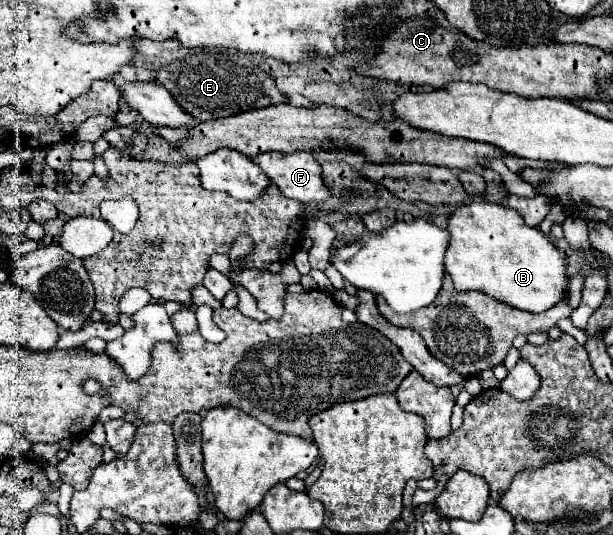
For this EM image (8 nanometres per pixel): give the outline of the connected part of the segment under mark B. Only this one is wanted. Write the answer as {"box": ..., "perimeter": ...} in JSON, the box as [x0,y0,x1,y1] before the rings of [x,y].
{"box":[445,200,567,312],"perimeter":[[[477,200],[469,206],[459,206],[449,218],[447,230],[451,234],[451,244],[445,254],[445,270],[453,278],[457,290],[479,290],[499,302],[525,312],[545,312],[567,298],[567,260],[559,254],[549,236],[545,236],[539,228],[525,226],[517,210],[503,208],[487,200]]]}

